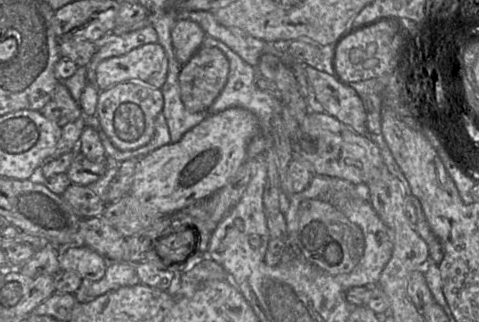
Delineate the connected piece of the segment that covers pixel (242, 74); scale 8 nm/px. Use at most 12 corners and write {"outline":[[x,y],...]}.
{"outline":[[206,36],[228,58],[227,83],[209,113],[241,107],[254,113],[272,140],[282,104],[256,85],[256,68],[223,42]]}

